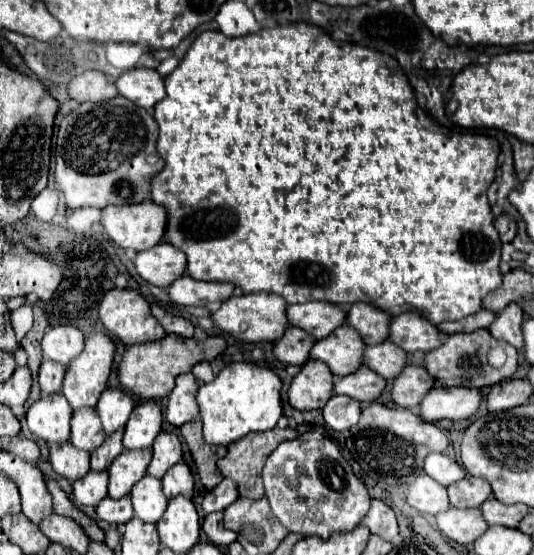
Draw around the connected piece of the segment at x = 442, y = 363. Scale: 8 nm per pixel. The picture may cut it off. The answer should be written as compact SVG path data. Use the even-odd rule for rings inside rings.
M476 330L470 334L450 334L444 344L440 348L434 348L432 352L426 354L426 364L424 368L442 384L442 386L472 386L472 388L486 388L486 386L494 386L506 378L510 378L516 372L516 364L518 364L518 352L514 346L502 342L508 358L506 364L496 370L488 364L488 350L496 344L498 340L492 338L492 334L488 330Z

